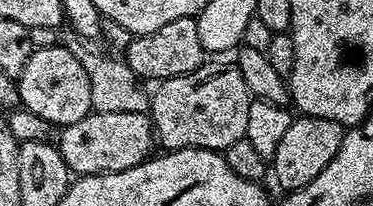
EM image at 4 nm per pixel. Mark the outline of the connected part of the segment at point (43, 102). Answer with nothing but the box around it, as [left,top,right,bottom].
[18,46,93,126]

